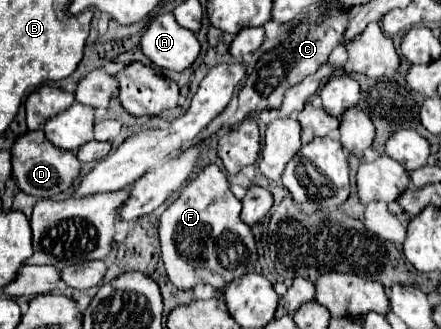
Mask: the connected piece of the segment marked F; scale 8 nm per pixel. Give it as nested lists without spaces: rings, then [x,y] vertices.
[[[208,163],[188,185],[180,191],[178,199],[168,205],[168,209],[160,217],[160,243],[162,243],[162,261],[166,265],[166,273],[178,289],[192,289],[198,281],[210,283],[216,291],[222,289],[228,281],[244,275],[250,265],[256,263],[256,245],[254,235],[248,225],[240,221],[240,201],[228,189],[226,175],[220,171],[216,163]]]

